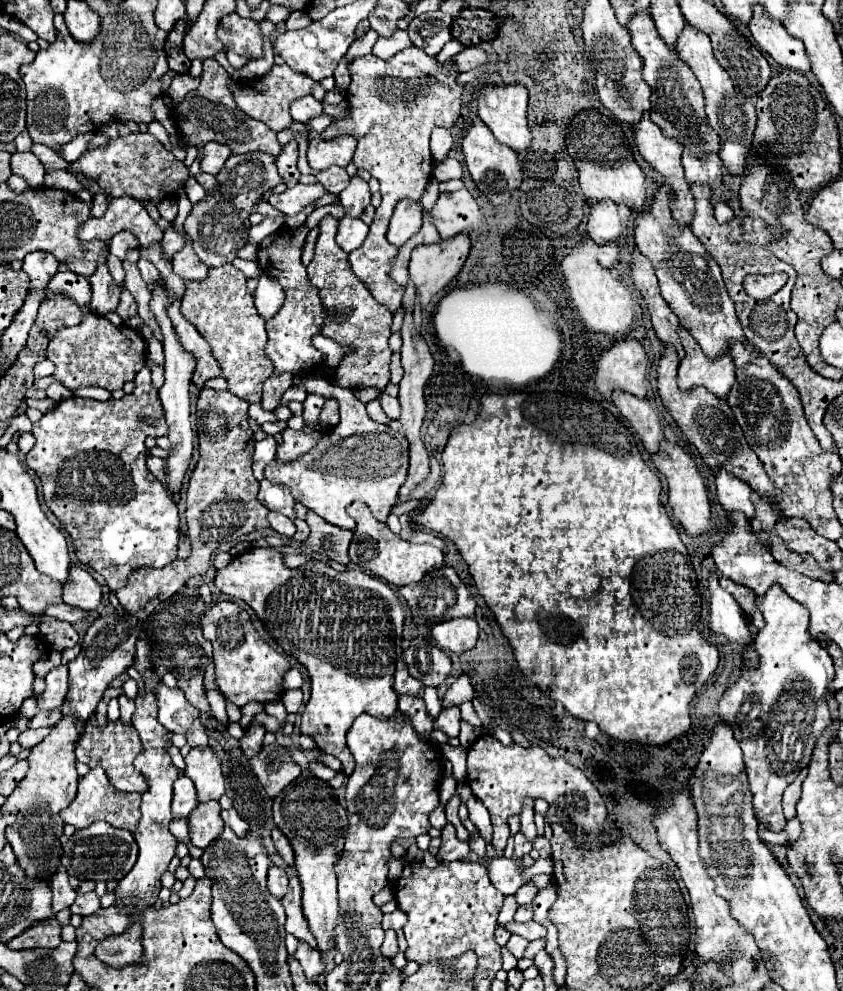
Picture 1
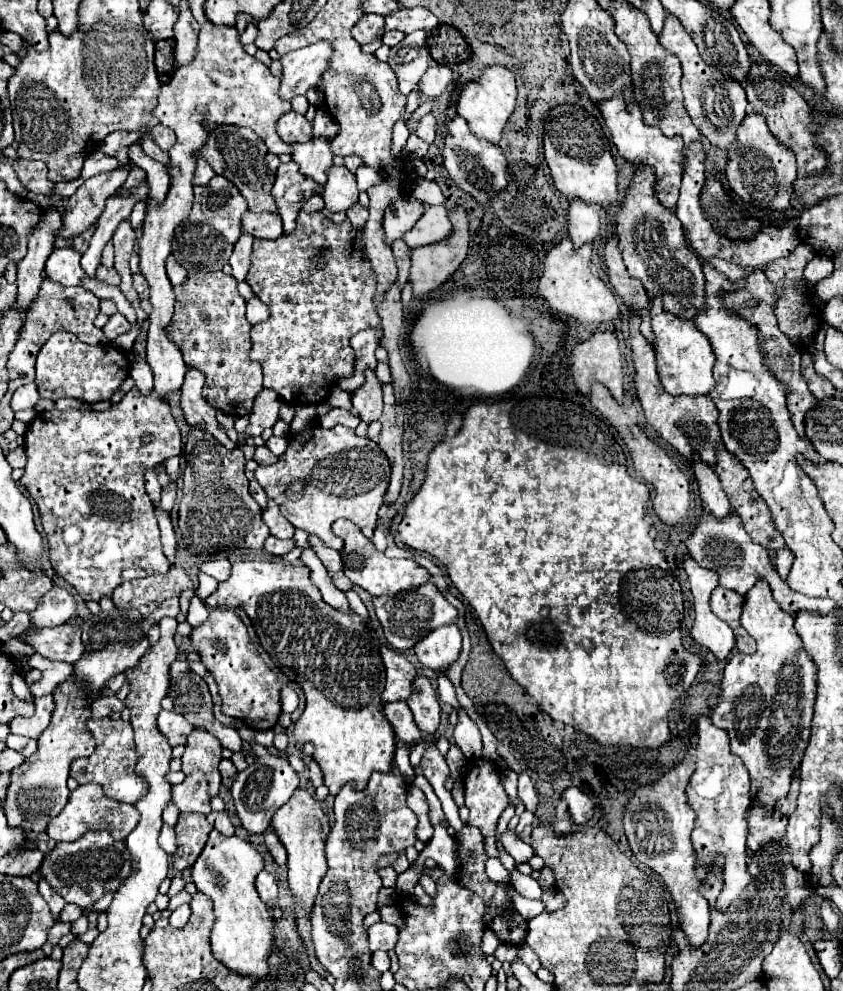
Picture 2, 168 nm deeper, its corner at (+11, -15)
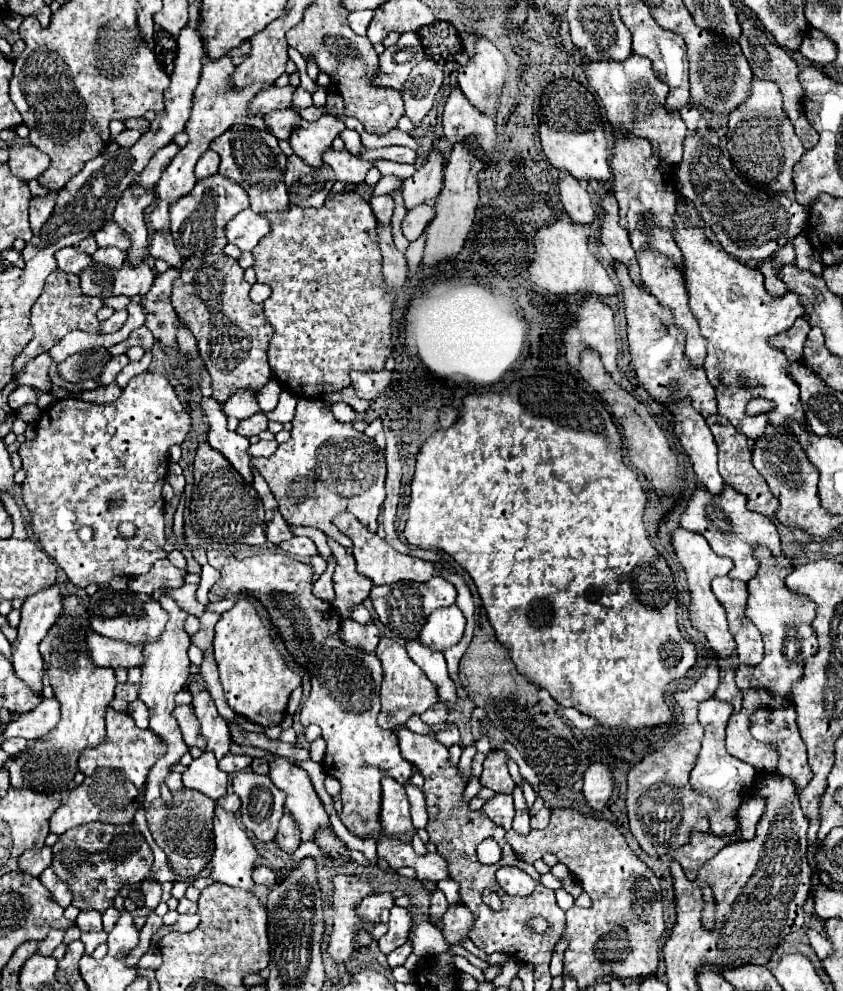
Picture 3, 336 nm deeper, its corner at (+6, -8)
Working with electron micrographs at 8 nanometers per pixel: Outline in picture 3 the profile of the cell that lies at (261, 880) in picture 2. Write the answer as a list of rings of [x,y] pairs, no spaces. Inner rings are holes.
[[[258,866],[252,872],[252,878],[256,884],[264,884],[264,886],[274,886],[276,884],[276,874],[274,870],[270,870],[268,866]]]

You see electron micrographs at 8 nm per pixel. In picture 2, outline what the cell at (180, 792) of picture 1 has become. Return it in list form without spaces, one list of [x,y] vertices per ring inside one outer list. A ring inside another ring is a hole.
[[[193,771],[189,777],[185,777],[183,783],[173,785],[173,803],[179,807],[181,813],[193,811],[193,813],[211,813],[211,797],[209,797],[209,783],[203,771]]]

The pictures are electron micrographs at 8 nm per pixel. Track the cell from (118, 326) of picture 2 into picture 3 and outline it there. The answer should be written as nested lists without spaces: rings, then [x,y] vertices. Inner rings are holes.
[[[116,310],[116,312],[114,312],[110,318],[108,318],[108,320],[100,322],[100,326],[102,326],[102,332],[104,332],[104,334],[118,332],[118,330],[124,326],[126,318],[128,318],[128,310]]]

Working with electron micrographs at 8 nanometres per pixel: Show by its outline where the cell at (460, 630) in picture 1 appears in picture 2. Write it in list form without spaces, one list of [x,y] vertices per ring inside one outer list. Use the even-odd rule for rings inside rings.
[[[455,623],[443,625],[433,629],[427,637],[423,637],[415,647],[417,659],[433,669],[439,671],[445,665],[451,665],[459,659],[461,653],[461,631]]]

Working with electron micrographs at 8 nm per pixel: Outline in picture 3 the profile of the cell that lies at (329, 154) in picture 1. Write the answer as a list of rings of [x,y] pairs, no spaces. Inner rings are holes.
[[[330,114],[320,116],[320,120],[316,120],[316,122],[302,120],[298,124],[298,128],[292,132],[288,142],[294,150],[294,154],[304,158],[306,164],[312,164],[318,168],[318,166],[324,166],[322,154],[326,152],[326,148],[332,146],[332,140],[344,128],[346,128],[344,122],[330,116]]]

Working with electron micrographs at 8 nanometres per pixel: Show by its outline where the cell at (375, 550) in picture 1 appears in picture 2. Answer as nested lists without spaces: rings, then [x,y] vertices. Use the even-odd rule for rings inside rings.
[[[337,519],[333,523],[333,533],[337,537],[341,537],[345,541],[345,547],[341,551],[343,557],[343,569],[345,575],[351,579],[353,585],[365,589],[369,595],[377,597],[377,595],[395,595],[399,591],[405,591],[409,587],[417,587],[429,581],[429,571],[423,569],[421,565],[417,565],[411,559],[389,559],[385,557],[385,553],[377,551],[375,545],[359,531],[359,527],[347,519]]]

